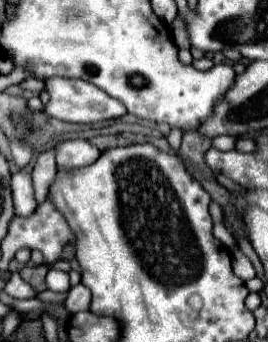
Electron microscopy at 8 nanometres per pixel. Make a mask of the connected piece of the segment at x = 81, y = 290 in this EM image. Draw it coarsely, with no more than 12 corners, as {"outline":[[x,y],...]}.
{"outline":[[80,283],[70,287],[64,305],[70,313],[90,309],[90,289]]}

